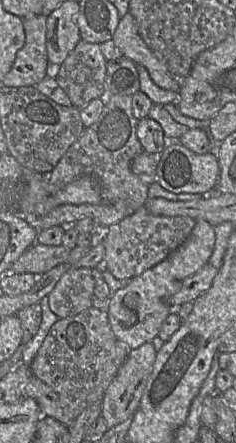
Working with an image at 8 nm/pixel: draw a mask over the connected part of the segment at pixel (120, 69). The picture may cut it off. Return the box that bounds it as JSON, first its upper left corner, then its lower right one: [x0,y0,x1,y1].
[105,57,140,95]

